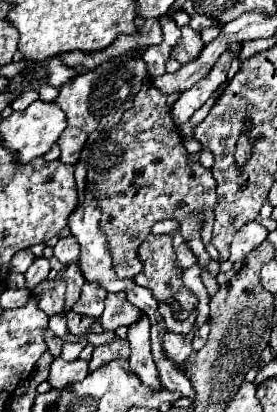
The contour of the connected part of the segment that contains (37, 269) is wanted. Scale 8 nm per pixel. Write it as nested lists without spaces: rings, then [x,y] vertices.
[[[36,257],[34,263],[28,267],[28,271],[24,273],[26,277],[26,289],[34,289],[38,283],[42,283],[46,277],[48,277],[48,271],[50,271],[50,263],[46,257]]]

